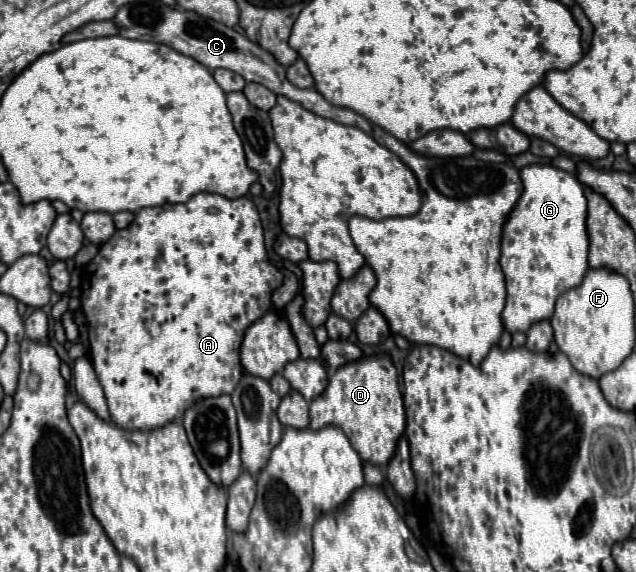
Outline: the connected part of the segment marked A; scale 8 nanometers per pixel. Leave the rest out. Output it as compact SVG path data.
M200 192L200 194L194 194L184 204L164 204L158 208L138 210L134 222L124 230L116 230L114 236L100 246L96 258L86 266L86 276L82 282L82 296L80 296L82 312L90 328L88 340L90 340L92 366L104 388L112 422L126 430L152 430L184 416L184 410L198 398L232 394L234 386L244 374L240 366L240 346L244 340L244 332L272 308L272 292L282 284L282 278L284 278L282 272L278 272L268 260L258 210L254 202L246 196L228 200L220 194Z

